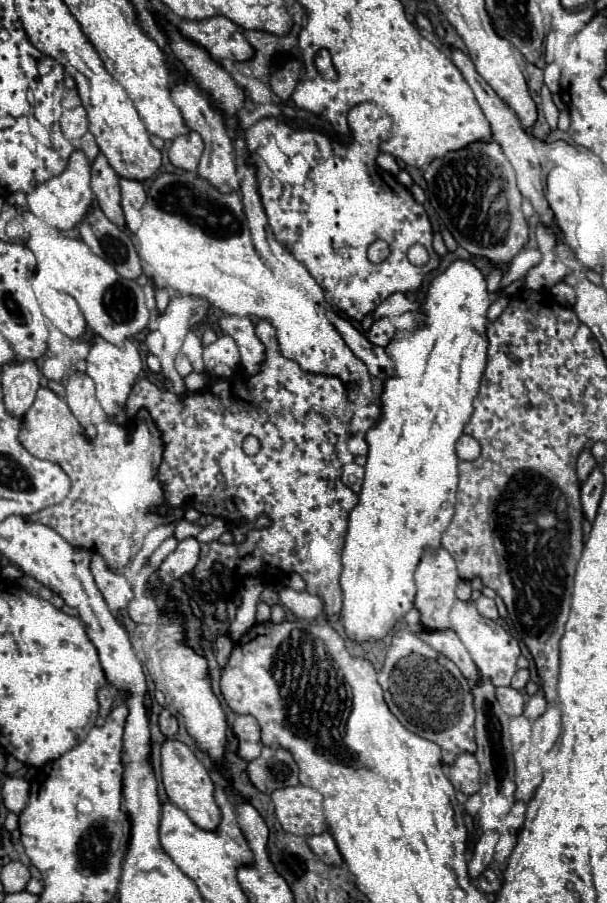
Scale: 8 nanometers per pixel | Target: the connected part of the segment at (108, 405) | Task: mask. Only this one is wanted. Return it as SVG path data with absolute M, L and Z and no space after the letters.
M93 335L89 339L89 345L91 345L91 351L87 355L87 375L95 381L95 387L97 387L97 399L101 403L101 407L105 409L107 415L117 415L125 403L127 403L127 397L129 397L129 391L133 387L133 383L137 381L137 375L141 373L143 369L143 363L141 363L141 355L139 351L135 349L135 345L127 339L125 345L119 349L115 347L113 343L105 341L103 337L99 335Z

